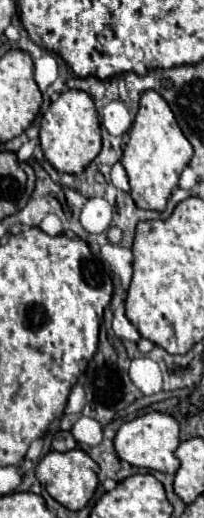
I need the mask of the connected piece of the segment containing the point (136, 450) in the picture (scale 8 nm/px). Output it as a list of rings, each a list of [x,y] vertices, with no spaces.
[[[152,411],[152,413],[146,413],[142,417],[136,417],[136,419],[124,423],[114,437],[114,449],[122,461],[128,461],[134,467],[146,467],[146,469],[154,469],[154,471],[172,475],[180,467],[180,461],[174,455],[174,451],[180,443],[178,435],[180,435],[180,425],[172,415]]]

